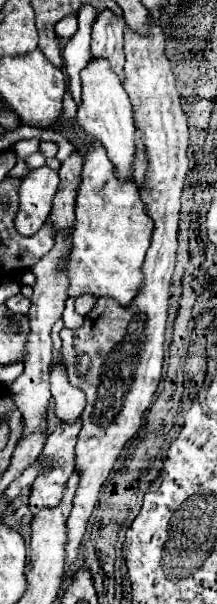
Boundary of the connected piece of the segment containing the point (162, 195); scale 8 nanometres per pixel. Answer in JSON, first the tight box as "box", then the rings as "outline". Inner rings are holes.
{"box":[61,20,189,580],"outline":[[[153,20],[151,22],[151,32],[149,36],[139,36],[135,32],[131,32],[129,27],[125,25],[124,30],[124,53],[125,53],[125,90],[131,98],[133,104],[133,114],[135,114],[135,124],[143,136],[143,144],[145,144],[145,156],[147,156],[147,172],[145,172],[145,184],[139,188],[141,200],[145,204],[145,212],[147,216],[153,220],[155,230],[153,230],[153,240],[151,246],[147,250],[145,256],[145,264],[143,264],[143,274],[145,274],[145,284],[139,292],[139,298],[133,300],[133,304],[127,304],[127,308],[119,308],[119,304],[115,304],[115,300],[103,300],[99,298],[97,304],[93,306],[93,310],[85,316],[85,326],[77,328],[77,330],[69,330],[63,328],[61,330],[61,340],[63,340],[63,360],[65,360],[65,368],[67,368],[67,378],[71,386],[77,386],[85,392],[87,396],[87,406],[81,414],[81,432],[77,438],[77,446],[75,446],[75,468],[79,474],[79,486],[75,490],[75,498],[73,498],[73,508],[71,514],[67,518],[67,544],[65,544],[65,574],[63,580],[69,578],[69,570],[71,564],[77,558],[79,552],[79,544],[83,540],[89,516],[95,508],[99,490],[103,486],[103,482],[107,480],[107,476],[113,470],[115,460],[119,458],[121,450],[125,448],[125,444],[139,432],[141,422],[143,422],[143,414],[149,410],[153,394],[161,382],[161,366],[163,366],[163,334],[165,334],[165,322],[167,322],[167,300],[169,300],[169,280],[173,274],[173,266],[175,266],[175,252],[177,252],[177,220],[179,220],[179,198],[181,198],[181,190],[185,184],[185,176],[187,176],[187,148],[189,148],[189,130],[187,130],[187,118],[181,110],[181,102],[179,102],[179,92],[175,88],[175,76],[171,70],[171,64],[165,56],[165,38],[163,32],[159,28],[159,24]],[[79,352],[87,352],[91,356],[91,368],[87,372],[85,380],[79,380],[75,376],[75,364],[77,364],[77,356]]]}

